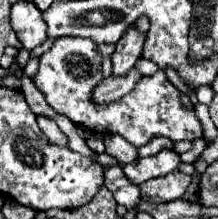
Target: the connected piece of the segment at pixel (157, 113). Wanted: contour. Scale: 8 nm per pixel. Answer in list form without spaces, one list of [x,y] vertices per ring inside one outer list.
[[[58,38],[54,46],[40,56],[38,72],[32,76],[34,86],[46,96],[48,106],[70,118],[76,126],[84,126],[94,134],[120,134],[136,148],[144,146],[156,136],[166,136],[172,142],[178,140],[196,140],[202,136],[202,124],[194,114],[194,108],[186,108],[180,102],[180,92],[166,78],[164,70],[158,70],[152,76],[142,76],[142,80],[119,101],[109,104],[96,104],[92,92],[102,80],[102,54],[98,46],[88,38]]]

